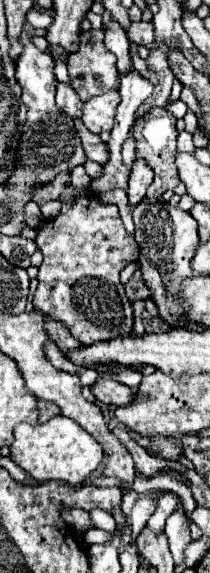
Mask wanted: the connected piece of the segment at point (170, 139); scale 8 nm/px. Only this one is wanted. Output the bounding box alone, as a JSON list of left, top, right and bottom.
[133,109,179,201]

